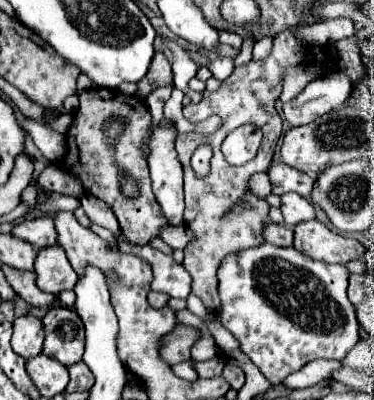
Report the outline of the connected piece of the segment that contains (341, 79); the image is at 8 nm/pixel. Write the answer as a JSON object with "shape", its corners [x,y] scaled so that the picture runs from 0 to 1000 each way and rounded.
{"shape":[[[917,178],[880,183],[864,198],[842,198],[789,248],[757,263],[762,298],[778,318],[821,313],[848,293],[917,268],[917,258],[939,238],[939,223],[944,208]]]}

